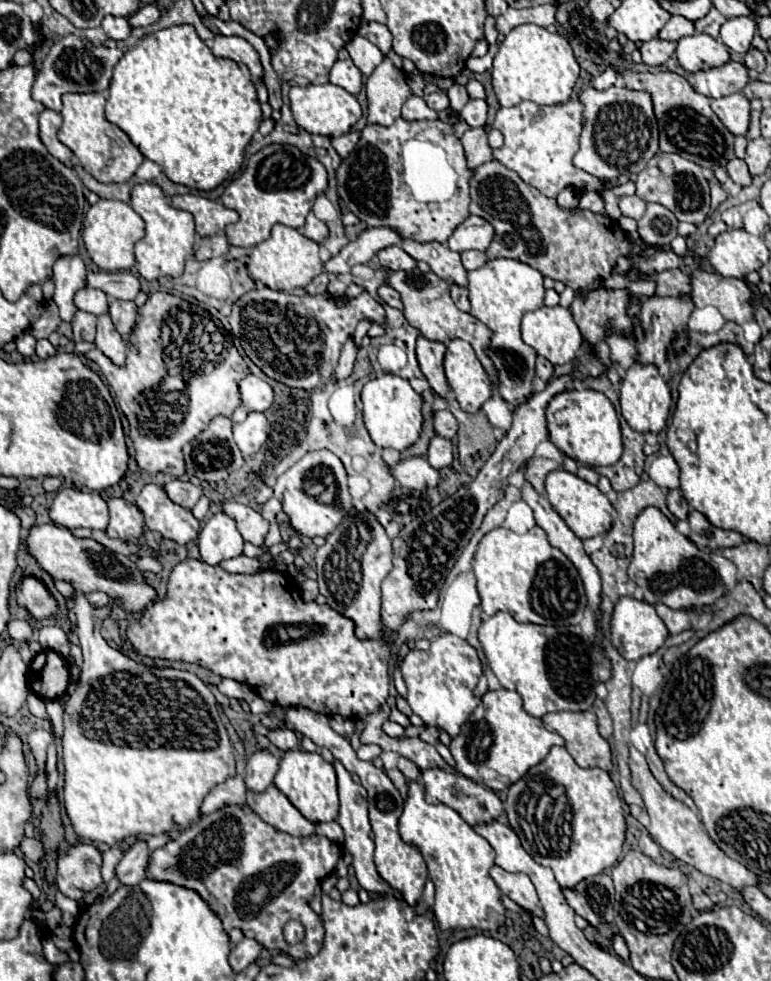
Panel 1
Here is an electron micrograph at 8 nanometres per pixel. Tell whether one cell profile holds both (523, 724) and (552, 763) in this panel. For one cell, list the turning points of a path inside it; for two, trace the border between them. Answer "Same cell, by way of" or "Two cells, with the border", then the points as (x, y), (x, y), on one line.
Two cells, with the border (505, 793), (508, 787), (512, 786), (512, 783), (519, 781), (532, 767), (538, 765), (548, 755), (553, 746), (564, 746)

